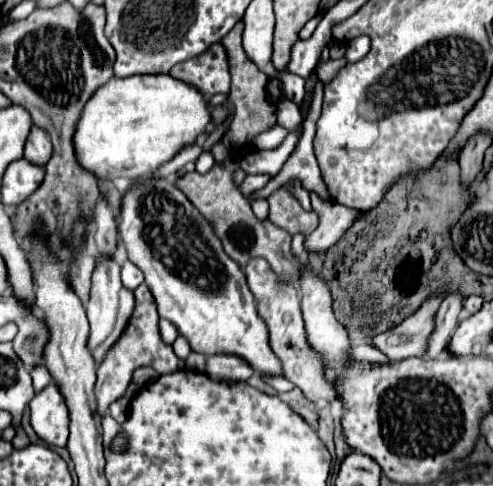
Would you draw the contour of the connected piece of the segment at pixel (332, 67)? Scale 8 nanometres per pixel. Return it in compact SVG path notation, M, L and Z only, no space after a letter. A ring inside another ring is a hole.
M321 60L319 66L317 66L317 74L319 74L321 84L327 86L345 64L347 64L347 60L329 60L329 62L323 62L323 60Z

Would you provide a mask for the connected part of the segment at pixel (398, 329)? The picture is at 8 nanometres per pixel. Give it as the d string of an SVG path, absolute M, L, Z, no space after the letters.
M429 298L413 316L405 318L395 328L371 338L371 344L381 350L389 360L403 360L411 356L423 356L427 338L433 332L433 316L441 304L441 298Z

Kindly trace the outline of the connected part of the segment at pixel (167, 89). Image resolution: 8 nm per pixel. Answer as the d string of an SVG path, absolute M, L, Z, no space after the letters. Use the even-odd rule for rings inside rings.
M141 74L119 80L111 78L105 86L101 86L87 102L81 120L77 124L73 142L81 166L91 170L97 178L135 180L139 176L153 174L159 166L175 158L183 150L183 146L195 144L199 134L207 134L209 128L211 128L211 108L207 98L195 86L179 82L171 74Z

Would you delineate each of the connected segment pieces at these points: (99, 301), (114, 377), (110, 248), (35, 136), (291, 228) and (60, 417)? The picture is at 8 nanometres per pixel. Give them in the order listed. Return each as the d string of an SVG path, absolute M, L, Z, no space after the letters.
M99 258L97 270L93 272L93 286L91 286L91 300L87 302L87 320L89 320L89 352L93 352L113 330L113 322L117 320L117 294L121 290L121 278L119 278L119 264L115 260Z
M141 284L135 290L135 298L137 298L137 308L135 308L135 314L133 314L129 326L125 328L125 332L119 338L119 342L109 350L107 358L97 368L95 396L97 396L97 408L99 408L101 416L107 412L107 406L113 400L124 396L127 387L132 381L133 368L151 366L151 368L157 370L157 374L171 374L171 372L177 372L177 370L181 370L185 366L185 362L173 352L173 348L169 344L165 344L163 338L159 336L159 314L157 314L155 302L153 302L155 298L149 292L147 284Z
M99 202L95 206L95 212L93 212L93 222L95 222L95 242L97 242L97 248L99 248L99 254L113 254L115 258L115 252L117 252L117 224L115 224L115 218L113 218L113 212L107 208L105 202Z
M33 126L25 144L25 160L45 166L47 160L51 158L51 142L49 142L49 134L45 134L45 130L41 130L41 126Z
M285 188L275 190L267 198L267 202L271 206L271 212L269 212L271 222L285 228L289 234L295 234L299 230L309 234L317 226L317 214L305 212Z
M51 382L31 400L31 426L51 446L65 446L69 438L69 412L57 386Z

